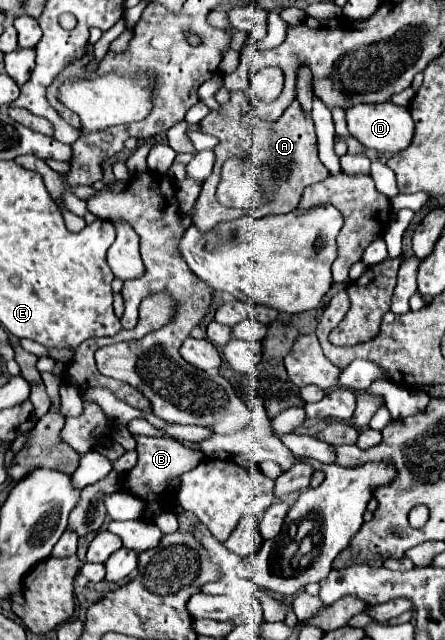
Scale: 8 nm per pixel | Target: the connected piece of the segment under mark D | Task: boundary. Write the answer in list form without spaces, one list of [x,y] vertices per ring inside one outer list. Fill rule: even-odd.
[[[391,101],[387,103],[379,103],[379,105],[353,105],[345,111],[347,115],[347,129],[349,133],[359,139],[365,147],[379,151],[381,155],[395,155],[399,151],[403,151],[405,147],[409,147],[411,139],[413,139],[413,119],[407,107],[395,105]]]

